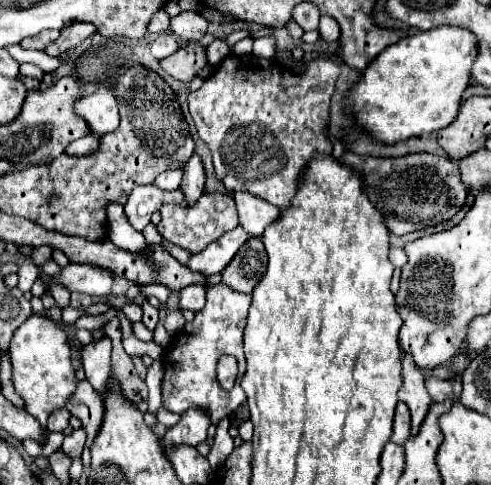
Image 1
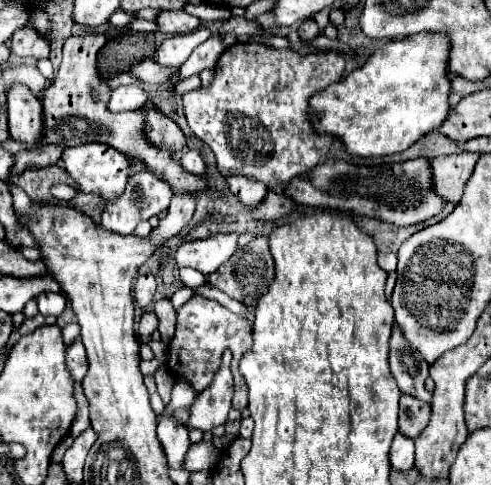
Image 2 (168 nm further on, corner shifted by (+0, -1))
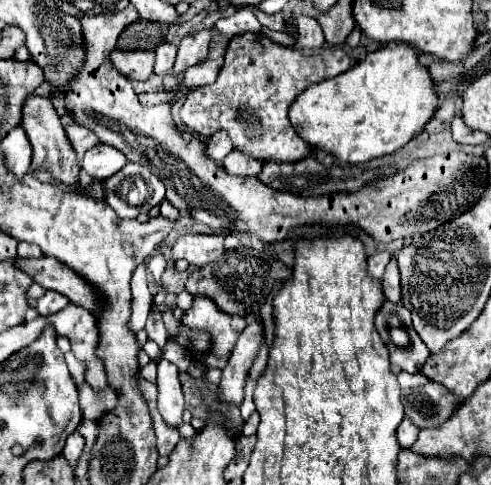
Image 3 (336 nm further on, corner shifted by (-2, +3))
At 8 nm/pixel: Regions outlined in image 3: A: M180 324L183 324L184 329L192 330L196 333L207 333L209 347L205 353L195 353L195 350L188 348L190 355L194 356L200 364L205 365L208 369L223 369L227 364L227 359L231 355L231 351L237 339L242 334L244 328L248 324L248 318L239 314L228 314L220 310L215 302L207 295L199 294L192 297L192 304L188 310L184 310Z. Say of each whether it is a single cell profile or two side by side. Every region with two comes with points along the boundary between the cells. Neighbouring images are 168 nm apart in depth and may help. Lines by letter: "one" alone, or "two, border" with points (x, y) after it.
A: one

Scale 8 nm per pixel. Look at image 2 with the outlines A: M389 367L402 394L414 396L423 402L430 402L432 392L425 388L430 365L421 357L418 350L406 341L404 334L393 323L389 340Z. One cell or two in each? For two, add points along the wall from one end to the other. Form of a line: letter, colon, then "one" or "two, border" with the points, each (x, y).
A: one

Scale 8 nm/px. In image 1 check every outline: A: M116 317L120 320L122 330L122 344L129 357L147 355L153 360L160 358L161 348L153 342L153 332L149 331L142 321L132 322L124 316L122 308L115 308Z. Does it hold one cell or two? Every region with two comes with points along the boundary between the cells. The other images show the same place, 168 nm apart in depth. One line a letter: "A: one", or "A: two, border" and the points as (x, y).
A: two, border (132, 322), (130, 330), (135, 337), (143, 341), (152, 340)

